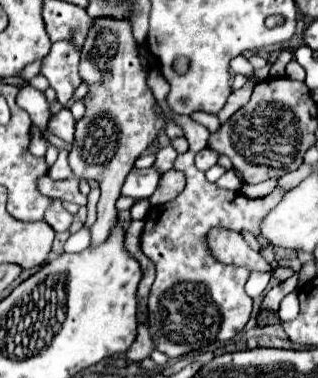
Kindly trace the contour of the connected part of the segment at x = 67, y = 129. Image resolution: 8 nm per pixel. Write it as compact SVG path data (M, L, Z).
M62 109L58 115L54 115L54 117L50 119L48 127L50 127L50 131L52 131L56 137L60 137L60 139L72 143L72 135L74 135L76 119L72 117L70 109Z

